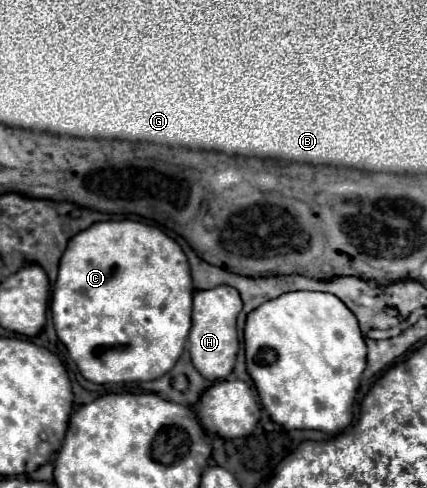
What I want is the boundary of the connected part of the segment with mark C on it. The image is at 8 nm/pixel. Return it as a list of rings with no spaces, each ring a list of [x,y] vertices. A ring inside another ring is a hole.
[[[102,221],[68,241],[52,288],[50,311],[56,335],[66,345],[82,377],[100,385],[154,381],[168,373],[184,351],[192,325],[192,293],[190,265],[174,239],[140,221]]]

